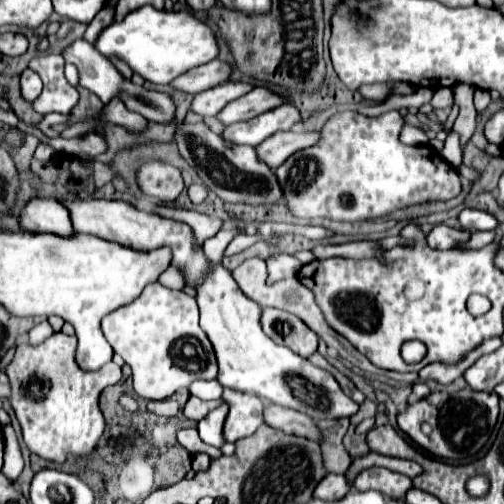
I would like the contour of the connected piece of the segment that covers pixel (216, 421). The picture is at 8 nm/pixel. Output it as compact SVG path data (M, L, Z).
M221 403L217 409L209 411L197 425L199 435L205 443L213 445L213 447L221 447L225 443L223 439L223 421L227 417L227 403Z

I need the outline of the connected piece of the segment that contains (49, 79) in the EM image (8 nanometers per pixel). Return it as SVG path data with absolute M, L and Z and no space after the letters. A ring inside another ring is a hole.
M37 55L31 63L29 69L33 69L41 81L43 81L43 93L33 101L33 109L39 115L47 113L63 113L67 115L79 101L79 93L73 85L67 83L63 69L65 69L65 59L61 55Z

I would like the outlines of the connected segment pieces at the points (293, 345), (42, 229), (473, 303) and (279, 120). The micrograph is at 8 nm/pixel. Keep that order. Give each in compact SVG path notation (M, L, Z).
M271 307L263 309L261 317L263 331L279 345L289 347L301 357L309 357L317 351L319 337L295 315L285 311L275 311Z
M33 197L19 213L19 225L33 233L55 233L71 235L71 219L67 209L55 199Z
M472 294L467 300L467 309L468 311L474 315L479 316L482 313L486 313L486 306L490 305L488 298L482 295Z
M287 103L287 105L281 105L277 109L271 109L263 115L259 115L255 119L227 125L223 137L227 141L233 141L233 143L257 147L259 143L263 143L273 133L293 129L293 125L299 121L301 121L299 109L293 103Z

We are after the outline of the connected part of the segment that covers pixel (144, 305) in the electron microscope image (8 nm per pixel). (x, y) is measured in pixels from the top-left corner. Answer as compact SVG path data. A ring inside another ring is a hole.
M151 283L143 289L141 297L135 303L109 313L101 321L101 329L105 339L113 347L113 351L119 353L123 361L131 367L135 393L145 399L167 399L177 389L187 387L195 379L217 377L217 359L215 359L213 347L207 335L199 327L197 301L183 291L173 291L163 287L161 283ZM185 337L195 337L203 349L203 357L199 359L197 371L179 367L169 355L171 345L177 339L185 339Z

